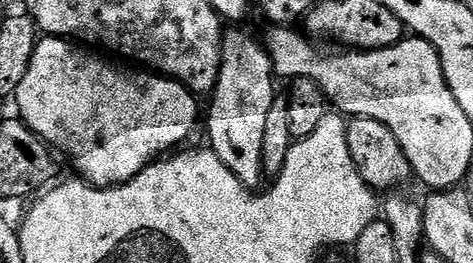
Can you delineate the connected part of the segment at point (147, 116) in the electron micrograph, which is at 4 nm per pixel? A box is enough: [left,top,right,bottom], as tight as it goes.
[16,38,199,187]

